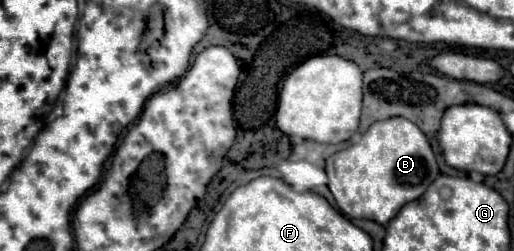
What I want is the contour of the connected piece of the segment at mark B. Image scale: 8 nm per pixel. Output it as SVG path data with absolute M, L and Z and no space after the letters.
M389 118L373 122L357 144L333 154L327 160L325 172L329 176L329 190L347 218L365 218L387 224L403 204L417 200L429 184L439 176L435 154L425 134L407 118Z

